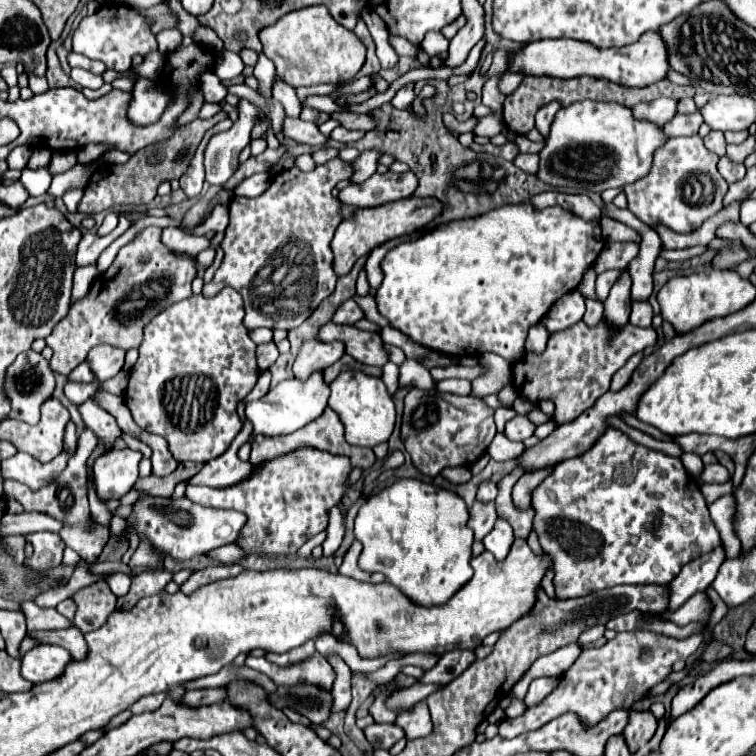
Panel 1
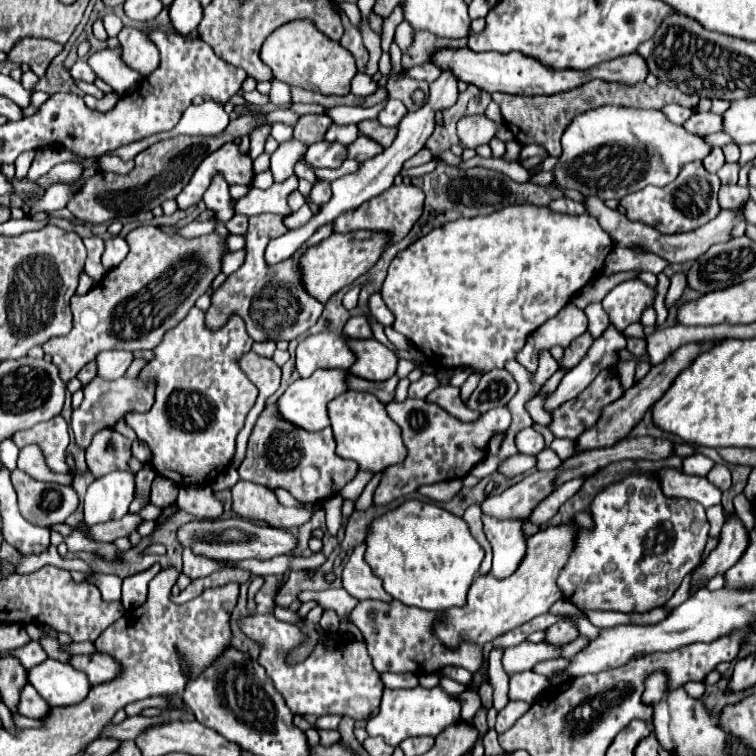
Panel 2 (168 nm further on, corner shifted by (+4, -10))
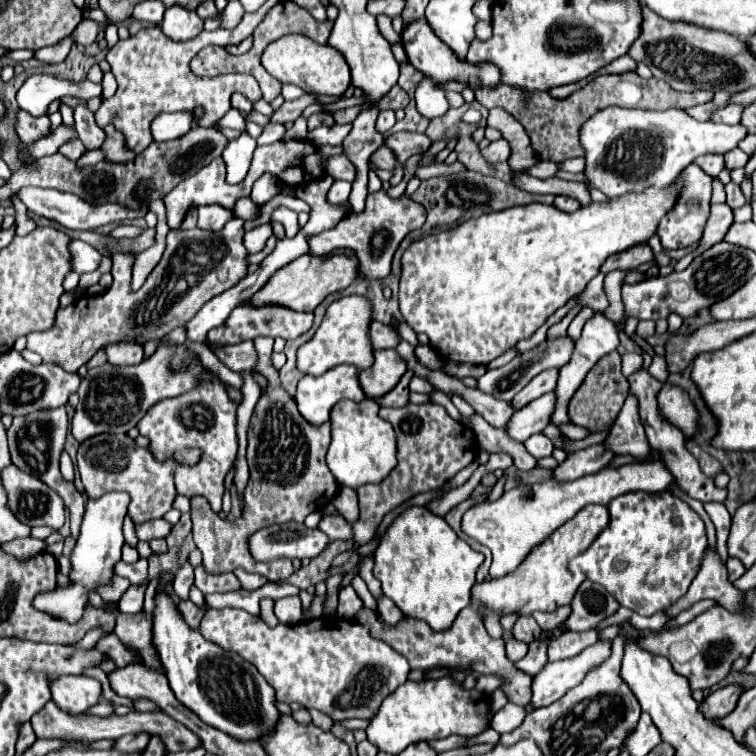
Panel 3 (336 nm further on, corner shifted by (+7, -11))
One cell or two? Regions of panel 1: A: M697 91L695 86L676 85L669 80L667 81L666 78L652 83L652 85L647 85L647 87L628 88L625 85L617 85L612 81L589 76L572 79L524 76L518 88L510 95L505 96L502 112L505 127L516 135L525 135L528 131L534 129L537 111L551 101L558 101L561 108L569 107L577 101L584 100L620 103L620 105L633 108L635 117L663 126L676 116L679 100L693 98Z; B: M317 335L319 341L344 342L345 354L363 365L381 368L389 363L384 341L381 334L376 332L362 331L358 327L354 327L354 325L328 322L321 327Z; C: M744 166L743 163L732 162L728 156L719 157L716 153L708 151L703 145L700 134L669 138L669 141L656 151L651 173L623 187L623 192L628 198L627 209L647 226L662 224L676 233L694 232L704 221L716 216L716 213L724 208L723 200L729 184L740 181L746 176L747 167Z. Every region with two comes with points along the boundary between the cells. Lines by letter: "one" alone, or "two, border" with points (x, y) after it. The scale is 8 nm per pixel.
A: two, border (678, 100), (671, 96), (657, 96), (648, 102), (639, 102), (632, 107)
B: one
C: two, border (720, 157), (717, 160), (716, 167), (719, 174), (728, 184)

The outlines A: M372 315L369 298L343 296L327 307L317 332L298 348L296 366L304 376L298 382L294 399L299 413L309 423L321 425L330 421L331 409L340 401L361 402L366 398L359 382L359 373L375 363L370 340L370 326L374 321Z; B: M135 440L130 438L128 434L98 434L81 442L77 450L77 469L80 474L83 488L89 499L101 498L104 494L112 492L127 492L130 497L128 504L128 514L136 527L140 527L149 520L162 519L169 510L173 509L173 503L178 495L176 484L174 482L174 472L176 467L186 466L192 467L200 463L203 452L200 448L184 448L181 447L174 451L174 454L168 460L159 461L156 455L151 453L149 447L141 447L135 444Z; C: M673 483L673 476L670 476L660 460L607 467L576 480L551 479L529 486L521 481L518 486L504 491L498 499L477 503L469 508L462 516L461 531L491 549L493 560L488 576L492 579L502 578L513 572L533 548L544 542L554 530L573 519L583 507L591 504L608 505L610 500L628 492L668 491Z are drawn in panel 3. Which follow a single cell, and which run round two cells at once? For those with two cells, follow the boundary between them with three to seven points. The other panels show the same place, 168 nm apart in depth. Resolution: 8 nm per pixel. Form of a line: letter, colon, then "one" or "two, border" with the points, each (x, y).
A: two, border (359, 371), (354, 365), (343, 363), (335, 365), (319, 375), (309, 373), (304, 375)
B: one
C: one

